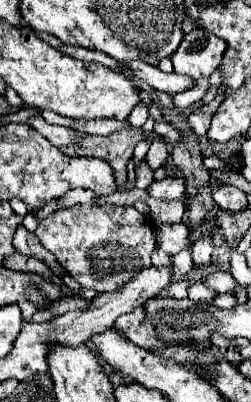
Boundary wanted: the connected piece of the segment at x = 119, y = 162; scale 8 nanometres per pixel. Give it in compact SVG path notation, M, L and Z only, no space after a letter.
M123 129L117 133L111 133L107 137L87 137L81 147L77 149L77 155L91 155L91 157L101 157L107 161L117 177L117 183L125 183L127 175L127 161L133 157L135 145L143 141L141 129Z

